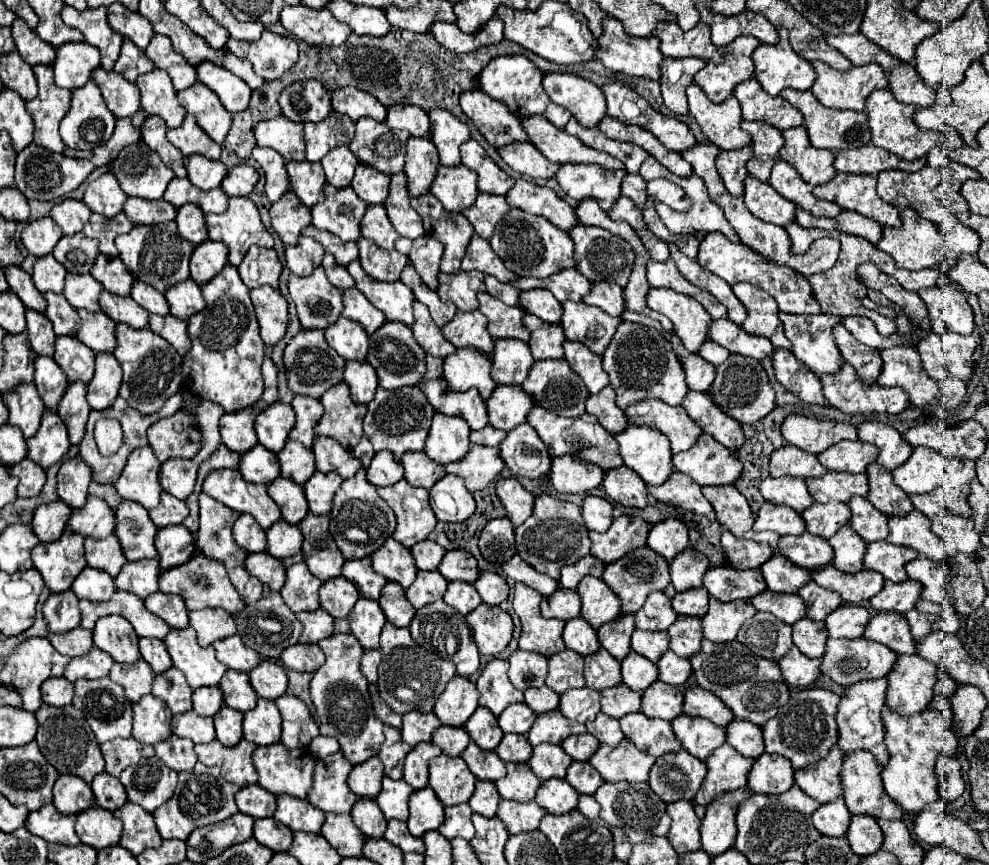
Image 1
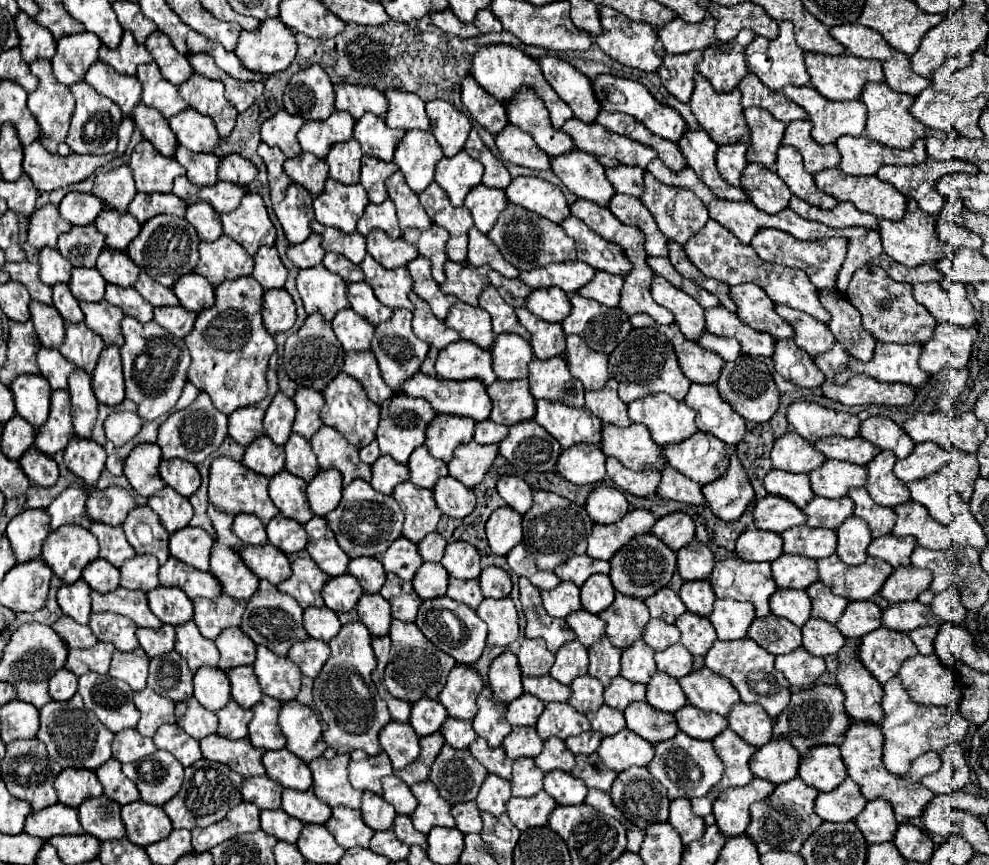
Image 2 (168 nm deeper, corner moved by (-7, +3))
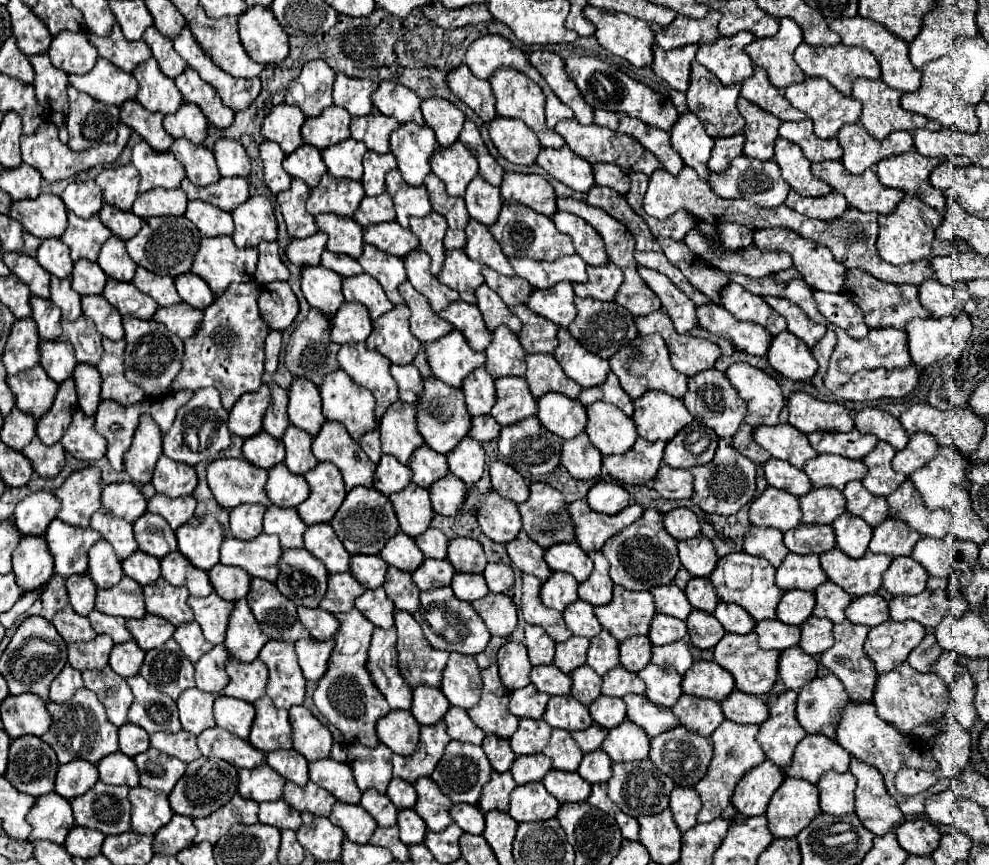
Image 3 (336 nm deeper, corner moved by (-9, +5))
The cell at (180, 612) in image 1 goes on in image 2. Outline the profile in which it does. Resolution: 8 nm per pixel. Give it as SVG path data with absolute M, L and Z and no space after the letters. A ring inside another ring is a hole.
M157 586L155 590L147 592L151 612L165 624L185 624L193 620L193 602L181 588L165 588Z

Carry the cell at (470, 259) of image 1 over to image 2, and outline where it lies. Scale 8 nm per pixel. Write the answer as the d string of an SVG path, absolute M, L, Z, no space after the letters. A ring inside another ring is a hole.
M475 226L469 230L469 256L467 256L467 262L471 266L489 264L493 270L501 272L507 278L517 278L519 276L519 270L513 264L509 264L501 256L499 248L483 232L479 232Z

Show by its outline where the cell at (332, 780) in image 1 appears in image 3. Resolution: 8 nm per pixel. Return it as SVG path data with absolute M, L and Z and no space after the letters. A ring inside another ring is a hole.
M321 758L309 764L309 778L329 790L337 800L347 804L359 804L361 790L355 786L351 766L347 762L337 762L333 758Z

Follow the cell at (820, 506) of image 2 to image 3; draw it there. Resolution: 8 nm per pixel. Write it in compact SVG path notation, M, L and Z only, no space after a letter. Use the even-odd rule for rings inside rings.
M813 488L799 498L799 508L803 512L803 524L833 524L845 512L845 498L835 488Z

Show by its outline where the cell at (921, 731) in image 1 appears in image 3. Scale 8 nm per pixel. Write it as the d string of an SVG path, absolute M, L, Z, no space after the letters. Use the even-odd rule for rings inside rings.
M907 662L899 664L887 674L881 674L877 678L873 692L873 704L877 706L877 714L891 726L899 728L899 732L903 734L909 734L915 726L923 722L933 722L943 718L947 712L947 698L949 690L937 674L921 674L913 670Z

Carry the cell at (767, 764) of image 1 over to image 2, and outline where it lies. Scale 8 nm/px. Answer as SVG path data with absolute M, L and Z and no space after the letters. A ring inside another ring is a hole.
M771 740L751 758L751 772L771 784L783 784L797 776L799 752L787 740Z

